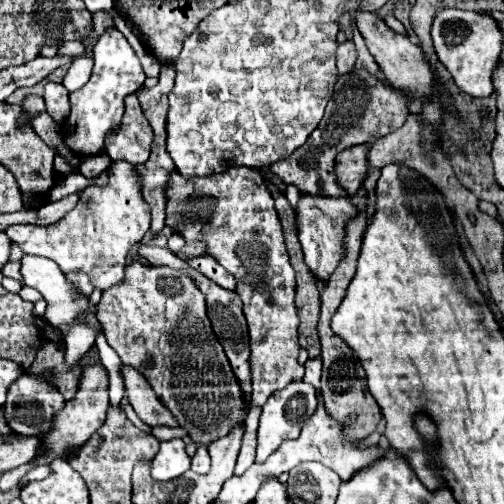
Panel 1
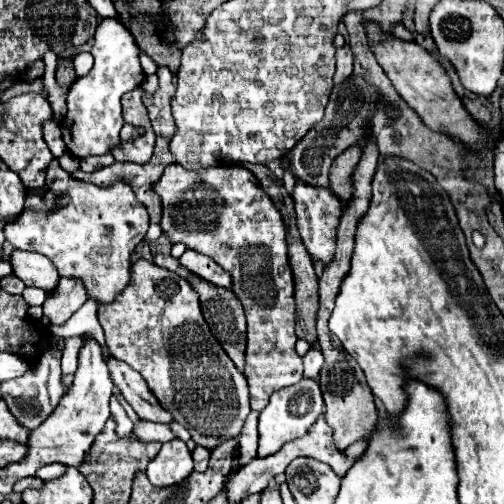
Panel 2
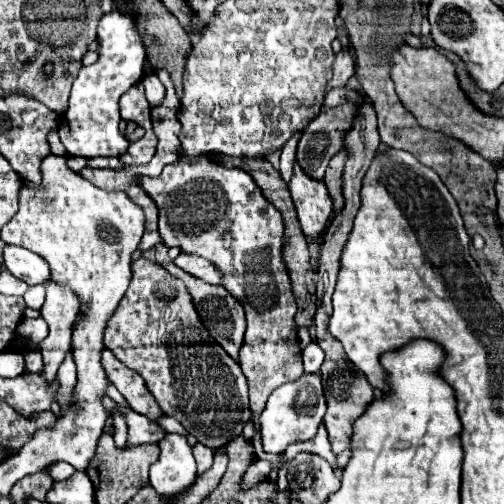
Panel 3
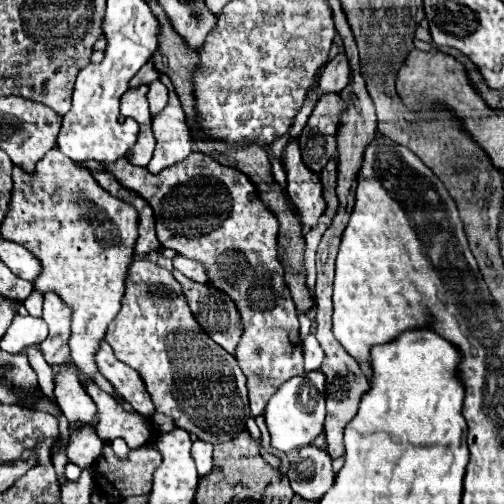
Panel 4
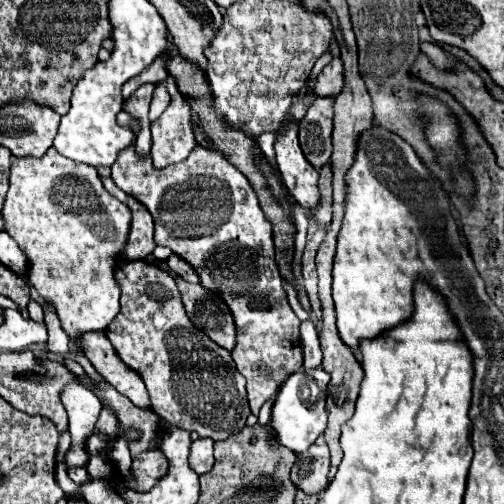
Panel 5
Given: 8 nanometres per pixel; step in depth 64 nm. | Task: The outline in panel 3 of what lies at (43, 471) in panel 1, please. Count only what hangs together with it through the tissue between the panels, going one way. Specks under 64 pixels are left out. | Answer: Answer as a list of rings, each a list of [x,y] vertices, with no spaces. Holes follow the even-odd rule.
[[[58,462],[58,464],[50,466],[50,472],[52,472],[54,480],[66,480],[74,474],[74,468],[68,462]]]

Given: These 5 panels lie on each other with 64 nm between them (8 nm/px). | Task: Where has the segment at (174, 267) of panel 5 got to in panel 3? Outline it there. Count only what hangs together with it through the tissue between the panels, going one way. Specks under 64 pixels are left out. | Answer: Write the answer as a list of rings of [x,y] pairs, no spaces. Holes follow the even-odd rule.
[[[180,254],[174,260],[174,264],[178,268],[182,268],[184,272],[188,272],[190,276],[194,276],[194,278],[200,278],[200,280],[204,280],[208,284],[220,284],[220,272],[216,270],[216,266],[208,264],[208,260],[204,260],[204,258]]]

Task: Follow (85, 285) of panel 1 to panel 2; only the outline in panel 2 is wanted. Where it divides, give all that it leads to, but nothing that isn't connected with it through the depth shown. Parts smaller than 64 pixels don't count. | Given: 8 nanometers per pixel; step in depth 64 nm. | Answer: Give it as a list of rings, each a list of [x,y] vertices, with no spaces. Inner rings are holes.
[[[60,280],[42,304],[44,318],[54,326],[62,326],[84,302],[86,296],[82,284],[76,284],[76,280]]]

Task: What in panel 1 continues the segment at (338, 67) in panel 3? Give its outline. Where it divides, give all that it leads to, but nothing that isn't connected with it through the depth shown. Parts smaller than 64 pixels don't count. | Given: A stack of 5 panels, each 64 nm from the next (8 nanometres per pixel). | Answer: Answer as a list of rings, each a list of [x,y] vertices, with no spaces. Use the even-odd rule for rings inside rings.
[[[350,40],[338,46],[336,62],[338,62],[338,76],[344,76],[344,74],[352,72],[354,62],[356,62],[356,50],[354,50],[354,44]]]

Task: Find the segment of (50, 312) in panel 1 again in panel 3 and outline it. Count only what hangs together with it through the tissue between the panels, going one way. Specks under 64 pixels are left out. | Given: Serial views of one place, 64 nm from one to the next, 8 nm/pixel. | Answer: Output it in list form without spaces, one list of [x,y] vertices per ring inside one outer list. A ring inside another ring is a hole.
[[[6,244],[4,250],[4,266],[20,280],[24,280],[28,286],[44,284],[48,280],[48,262],[44,258],[36,256],[34,252],[28,252],[26,248]]]

